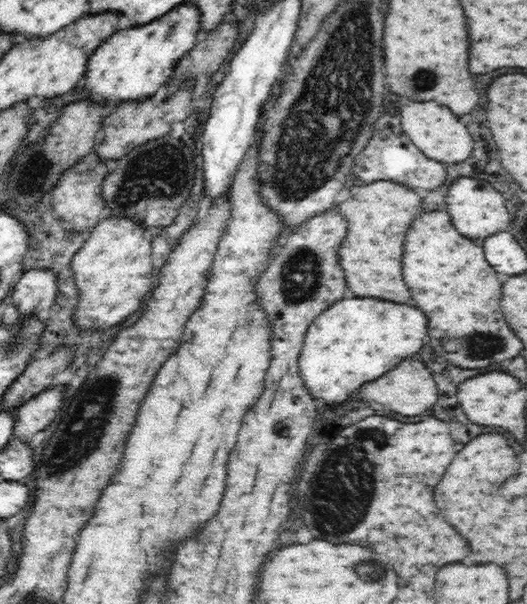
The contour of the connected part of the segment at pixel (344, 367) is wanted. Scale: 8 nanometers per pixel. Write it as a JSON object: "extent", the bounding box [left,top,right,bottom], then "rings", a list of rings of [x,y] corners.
{"extent":[299,298,427,404],"rings":[[[347,298],[347,300],[339,300],[339,302],[331,304],[331,308],[327,308],[323,314],[319,314],[319,316],[315,318],[315,324],[311,324],[311,328],[307,330],[305,344],[303,344],[303,352],[301,352],[301,356],[299,356],[299,376],[303,376],[303,384],[307,384],[307,388],[311,388],[311,396],[315,396],[317,400],[323,398],[325,404],[343,404],[343,402],[341,402],[341,396],[351,396],[351,392],[359,390],[365,382],[377,380],[377,378],[383,376],[385,372],[393,370],[401,360],[405,360],[407,356],[411,356],[411,354],[415,354],[415,352],[419,352],[425,338],[427,338],[427,316],[425,316],[419,308],[413,308],[413,306],[407,306],[407,304],[395,304],[395,302],[375,300],[375,298]]]}

